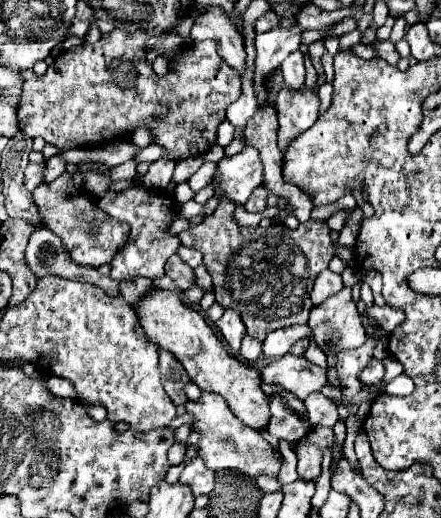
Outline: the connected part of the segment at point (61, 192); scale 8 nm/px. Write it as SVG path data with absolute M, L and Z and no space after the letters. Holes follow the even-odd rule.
M65 171L55 181L43 183L35 189L33 199L35 199L35 205L41 215L39 225L47 227L57 237L61 237L65 251L77 265L99 267L103 263L109 263L113 259L113 255L125 245L125 241L129 237L129 225L113 221L113 217L105 215L97 207L97 199L91 193L87 193L85 189L73 185L71 179L73 179L73 175L69 171ZM75 213L85 213L85 215L83 215L83 219L75 221ZM89 221L101 221L101 225L97 225L97 233L93 233L93 229L89 229Z

